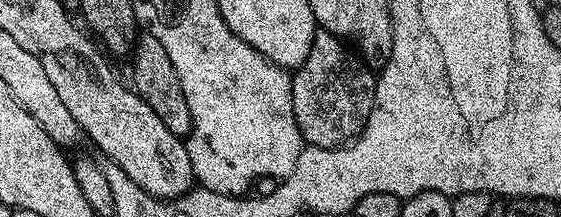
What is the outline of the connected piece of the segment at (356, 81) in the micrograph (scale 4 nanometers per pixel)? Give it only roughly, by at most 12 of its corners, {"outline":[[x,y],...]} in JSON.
{"outline":[[316,30],[291,77],[304,144],[357,138],[376,72]]}

